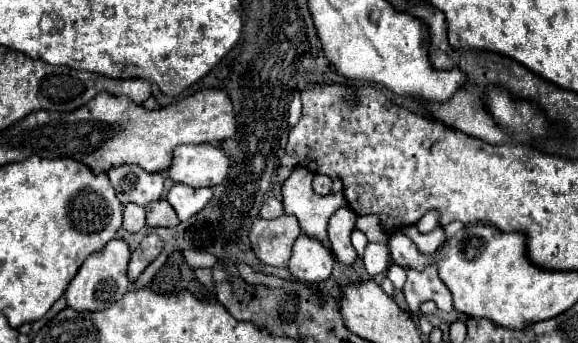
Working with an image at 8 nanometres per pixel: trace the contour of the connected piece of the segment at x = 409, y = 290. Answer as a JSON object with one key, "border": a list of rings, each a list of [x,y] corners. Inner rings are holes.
{"border":[[[436,263],[426,265],[422,271],[410,271],[402,293],[408,305],[420,305],[424,301],[434,301],[440,311],[452,311],[452,295],[438,277]]]}

